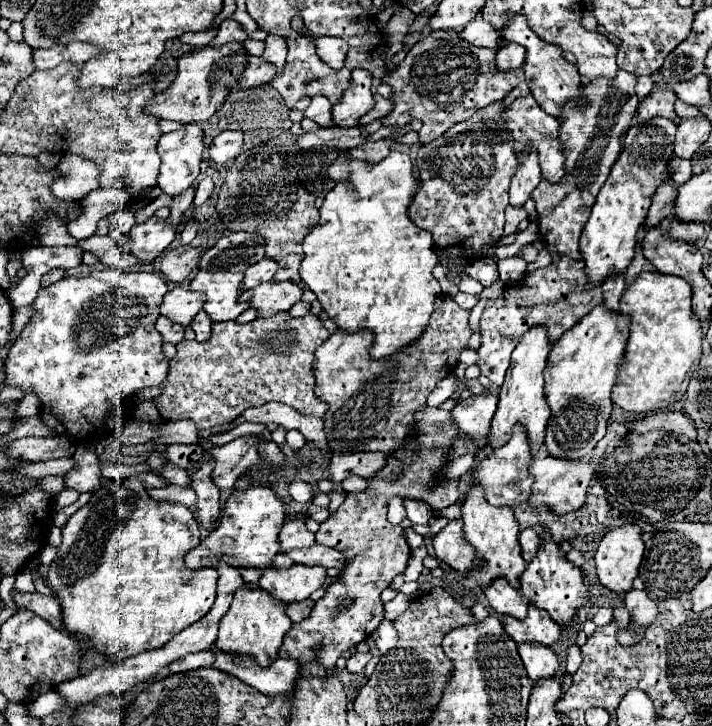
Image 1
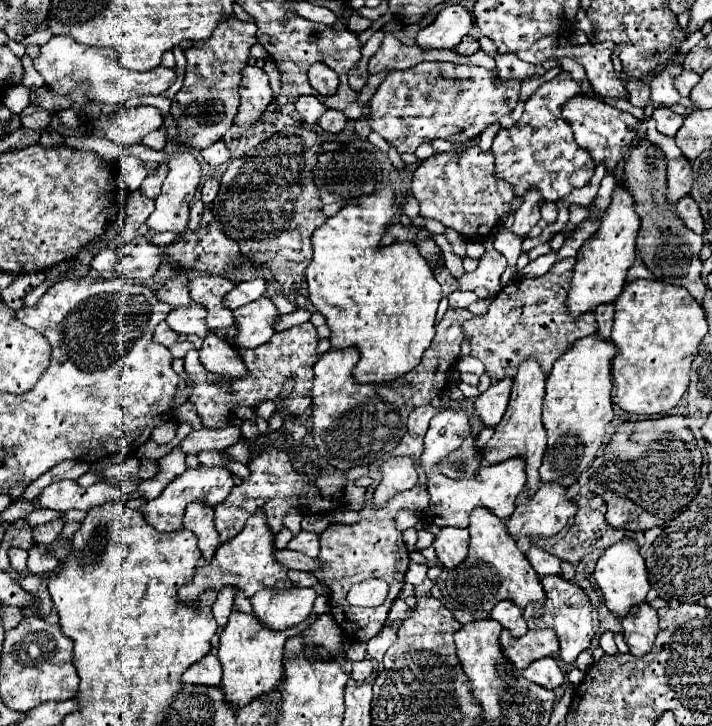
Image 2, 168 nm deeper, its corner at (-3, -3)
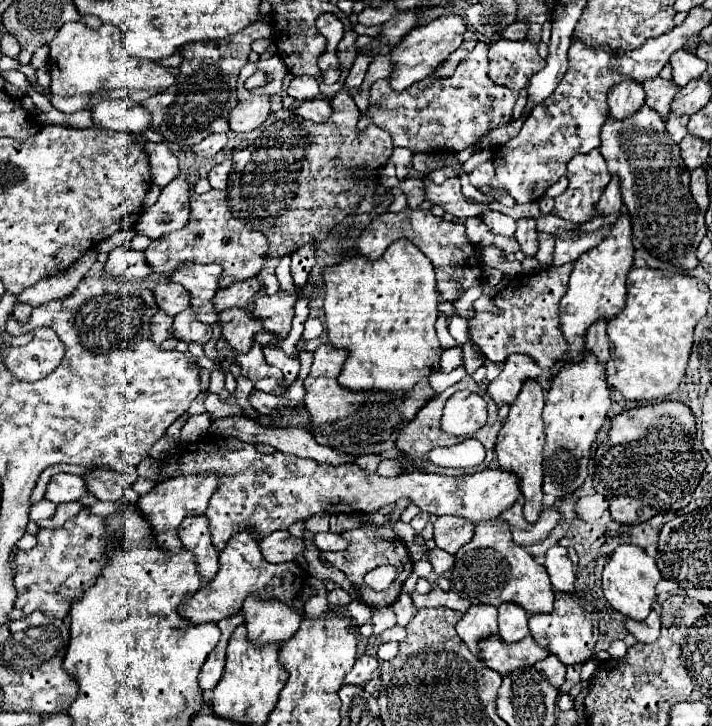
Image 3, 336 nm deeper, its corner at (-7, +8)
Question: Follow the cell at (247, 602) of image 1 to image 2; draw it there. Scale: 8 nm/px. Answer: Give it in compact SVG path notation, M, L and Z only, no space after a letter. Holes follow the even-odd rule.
M232 611L228 625L220 633L220 649L218 649L218 659L224 669L222 677L222 693L226 703L230 705L246 705L252 699L258 699L270 691L274 691L282 683L284 667L284 643L290 635L302 633L302 627L292 627L288 631L270 631L264 627L252 613L240 613Z

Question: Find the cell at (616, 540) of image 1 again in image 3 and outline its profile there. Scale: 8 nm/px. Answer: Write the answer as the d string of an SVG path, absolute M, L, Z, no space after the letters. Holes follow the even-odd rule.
M620 544L612 556L608 556L608 562L604 566L602 572L602 590L606 600L610 602L610 606L618 612L622 612L626 618L634 618L634 620L644 620L648 616L648 612L652 610L652 604L656 600L656 592L654 586L660 580L660 570L654 562L654 558L650 558L644 548L634 546L634 544Z

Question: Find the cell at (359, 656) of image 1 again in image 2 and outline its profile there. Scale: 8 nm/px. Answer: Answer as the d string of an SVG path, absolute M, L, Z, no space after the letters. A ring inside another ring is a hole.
M362 659L362 661L356 661L356 663L352 665L352 673L350 673L350 677L352 677L354 681L362 683L362 681L366 681L366 679L372 679L374 671L376 671L376 667L372 665L372 661Z

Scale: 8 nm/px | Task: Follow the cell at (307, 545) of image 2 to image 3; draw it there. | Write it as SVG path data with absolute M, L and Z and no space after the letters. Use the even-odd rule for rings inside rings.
M318 532L318 534L314 534L314 544L320 550L344 550L346 548L346 540L342 540L334 532Z

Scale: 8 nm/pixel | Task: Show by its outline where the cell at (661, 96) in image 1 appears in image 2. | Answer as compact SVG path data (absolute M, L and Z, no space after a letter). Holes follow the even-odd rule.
M666 107L656 109L652 117L656 119L658 131L660 131L662 135L668 135L668 137L674 137L674 135L678 133L678 129L682 127L682 121L684 121L684 117L680 117L680 115L672 113L672 111L670 111L670 109L666 109Z

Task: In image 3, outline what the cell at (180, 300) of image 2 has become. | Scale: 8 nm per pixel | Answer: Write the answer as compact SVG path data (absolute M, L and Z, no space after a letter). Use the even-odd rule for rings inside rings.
M160 282L154 290L154 296L156 296L158 308L170 316L176 316L178 312L182 312L190 306L190 292L186 292L186 288L182 288L182 284Z

